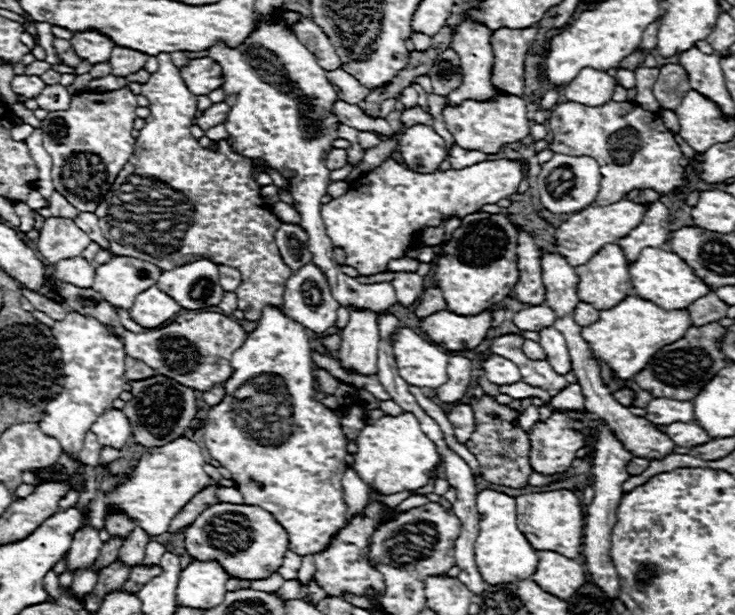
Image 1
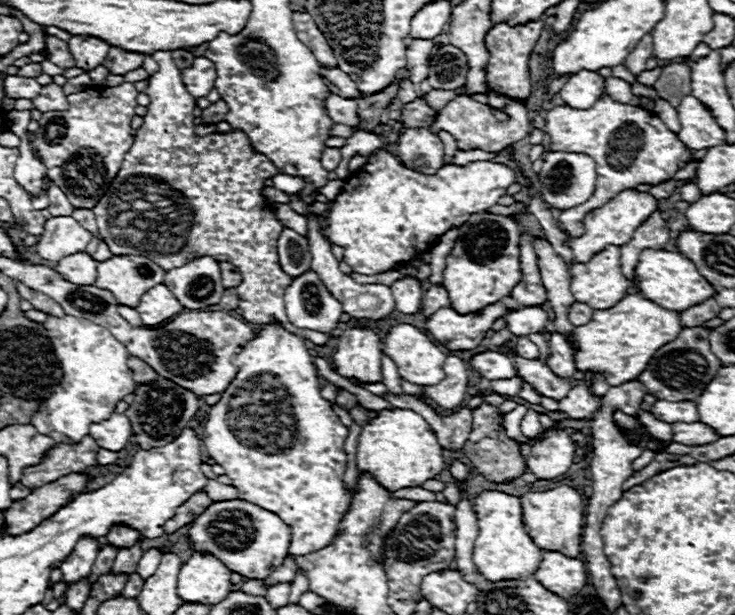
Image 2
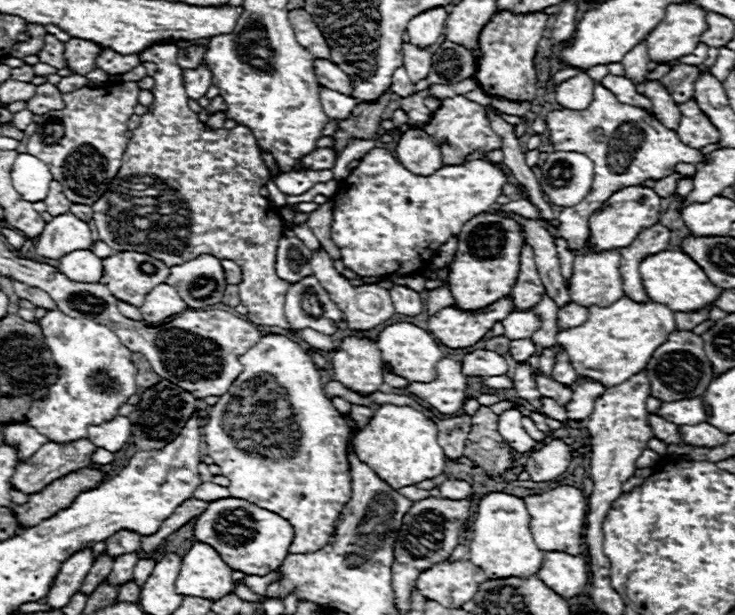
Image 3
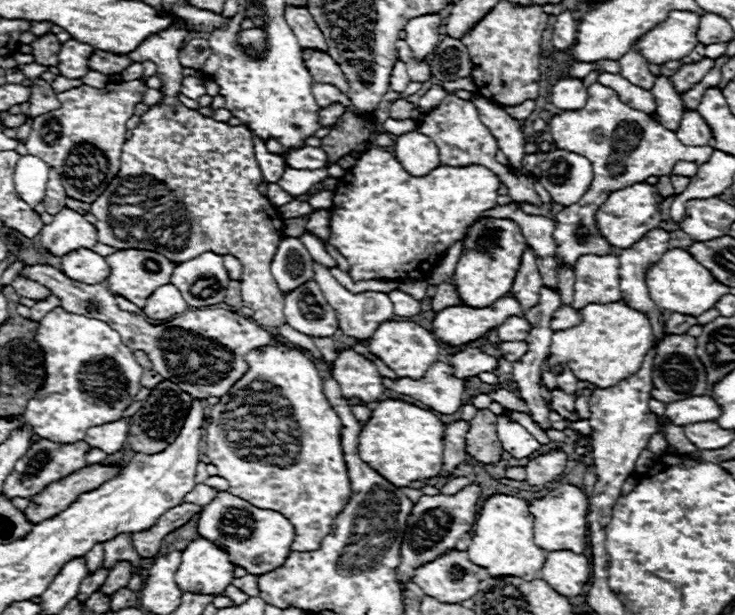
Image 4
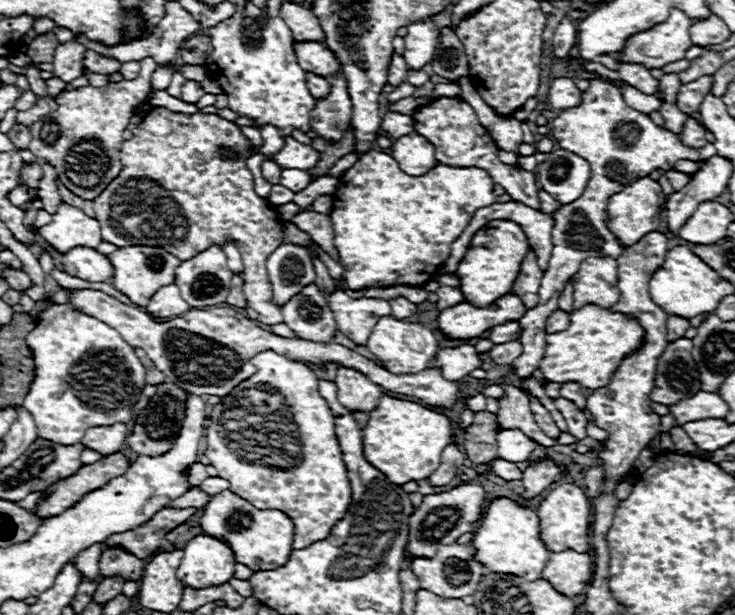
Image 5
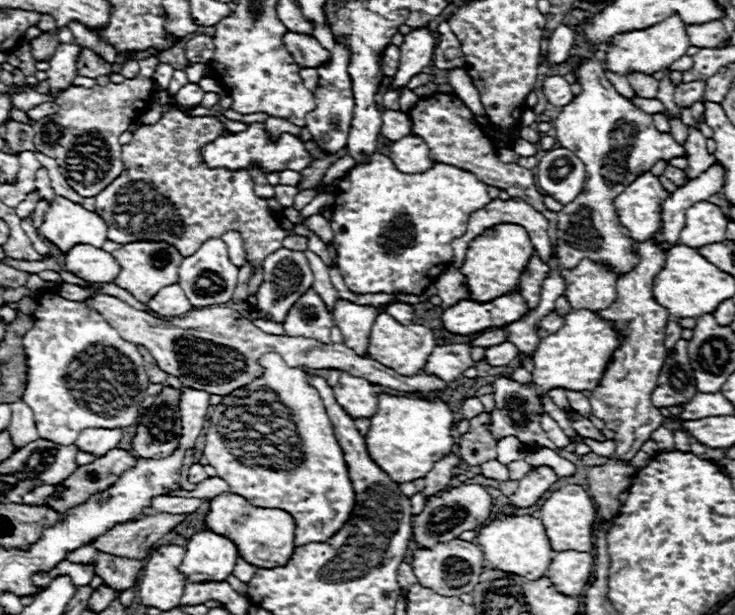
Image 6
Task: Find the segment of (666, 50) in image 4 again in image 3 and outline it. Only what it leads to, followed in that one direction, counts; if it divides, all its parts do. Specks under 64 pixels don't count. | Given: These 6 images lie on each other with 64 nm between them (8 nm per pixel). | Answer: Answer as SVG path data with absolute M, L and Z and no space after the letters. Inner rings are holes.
M674 4L666 10L666 18L646 36L648 56L654 62L674 62L694 52L700 34L706 30L706 10L690 4Z

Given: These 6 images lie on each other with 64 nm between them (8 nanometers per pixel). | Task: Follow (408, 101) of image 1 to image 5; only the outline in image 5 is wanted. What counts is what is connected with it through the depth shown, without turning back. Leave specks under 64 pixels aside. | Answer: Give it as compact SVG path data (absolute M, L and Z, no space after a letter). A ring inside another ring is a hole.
M392 54L392 60L390 60L390 68L388 68L388 82L392 86L398 86L406 80L406 64L404 60L400 58L400 54Z

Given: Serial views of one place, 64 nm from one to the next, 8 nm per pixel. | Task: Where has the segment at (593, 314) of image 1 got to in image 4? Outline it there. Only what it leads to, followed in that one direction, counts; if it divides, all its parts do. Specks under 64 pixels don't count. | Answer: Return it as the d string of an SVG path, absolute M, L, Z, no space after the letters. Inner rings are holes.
M560 306L560 308L554 312L554 318L552 318L552 322L550 322L550 328L552 328L554 332L558 332L558 330L566 330L566 328L578 324L578 322L580 322L578 310L574 310L572 306Z

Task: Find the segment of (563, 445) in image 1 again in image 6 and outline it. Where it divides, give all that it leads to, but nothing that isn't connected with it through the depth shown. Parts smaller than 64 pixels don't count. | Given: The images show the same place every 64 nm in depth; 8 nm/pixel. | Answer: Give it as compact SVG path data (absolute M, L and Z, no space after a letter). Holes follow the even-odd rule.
M534 468L530 470L530 474L526 474L520 484L518 490L508 498L510 500L510 508L518 510L518 508L528 508L534 506L538 502L538 498L558 480L556 472L552 468Z

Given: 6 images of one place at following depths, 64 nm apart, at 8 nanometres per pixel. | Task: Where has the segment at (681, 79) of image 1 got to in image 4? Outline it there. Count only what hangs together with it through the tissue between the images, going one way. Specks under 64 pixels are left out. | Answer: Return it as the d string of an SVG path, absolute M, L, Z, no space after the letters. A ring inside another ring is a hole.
M702 58L700 62L694 64L684 64L676 74L672 74L672 82L676 86L676 90L682 94L684 90L688 90L692 84L700 82L702 76L714 68L714 60L712 58Z

